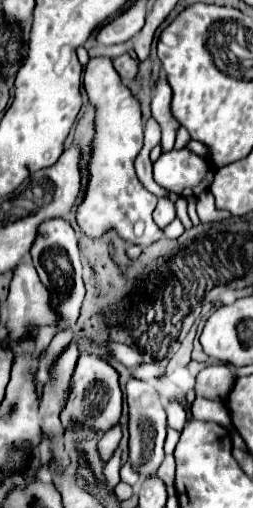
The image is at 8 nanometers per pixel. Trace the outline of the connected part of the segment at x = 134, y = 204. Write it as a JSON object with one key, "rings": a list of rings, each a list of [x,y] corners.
{"rings":[[[97,57],[87,63],[83,87],[87,91],[89,103],[95,107],[95,137],[89,161],[89,183],[75,211],[77,223],[89,239],[99,239],[107,233],[107,229],[115,229],[123,241],[147,247],[161,239],[163,231],[151,217],[157,197],[141,185],[133,169],[133,161],[143,147],[141,105],[123,85],[109,57]]]}

